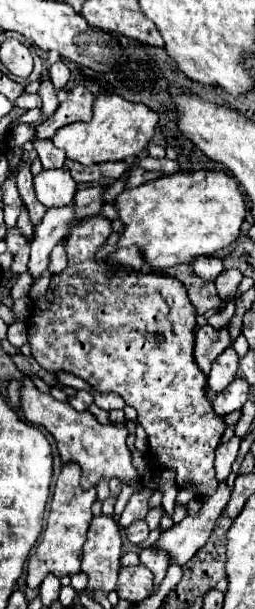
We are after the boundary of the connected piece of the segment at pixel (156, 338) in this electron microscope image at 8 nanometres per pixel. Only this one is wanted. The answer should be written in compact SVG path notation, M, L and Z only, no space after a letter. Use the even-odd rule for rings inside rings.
M99 215L95 217L89 217L89 219L83 219L79 223L75 223L71 227L71 233L69 237L65 239L67 241L67 259L69 259L69 265L65 271L53 275L51 279L51 285L49 285L49 291L45 293L45 297L41 297L35 305L33 305L33 311L31 311L31 317L27 321L29 325L29 343L31 343L31 349L33 349L33 357L35 361L47 369L47 371L69 371L81 379L85 379L87 383L91 383L97 391L115 391L119 393L127 405L135 407L137 409L137 421L139 425L147 431L147 441L149 441L149 463L153 469L159 469L159 471L165 471L165 469L173 469L175 471L175 483L179 489L187 489L191 491L195 497L211 497L219 485L219 481L215 479L215 469L213 469L213 453L215 453L215 447L219 445L221 437L223 437L223 431L227 429L227 423L225 423L225 417L223 415L217 415L213 411L213 405L211 401L207 399L207 375L203 375L203 371L199 369L197 361L195 361L195 327L197 327L197 311L195 307L191 305L189 297L187 297L187 291L183 287L183 283L175 277L163 277L163 275L141 275L143 277L143 283L137 281L139 275L135 275L137 271L117 271L115 275L109 275L107 273L107 265L105 263L97 263L95 261L95 253L97 249L107 241L107 237L111 235L111 221L109 219L103 219ZM145 321L173 321L171 323L171 331L167 333L149 333L147 331L147 323Z

